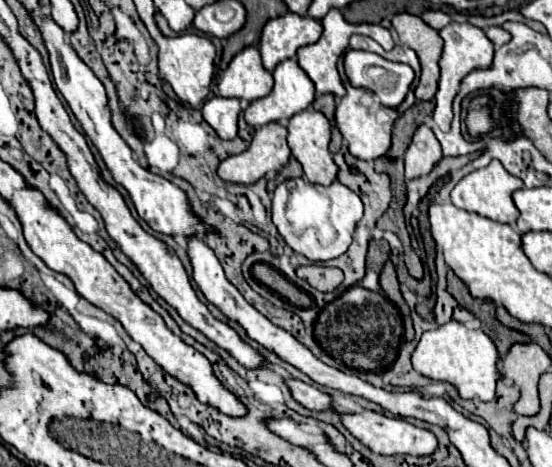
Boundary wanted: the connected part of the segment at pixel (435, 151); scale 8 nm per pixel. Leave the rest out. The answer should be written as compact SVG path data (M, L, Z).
M420 125L412 137L412 143L404 155L406 163L406 179L416 179L428 175L434 165L442 159L442 149L432 129Z

